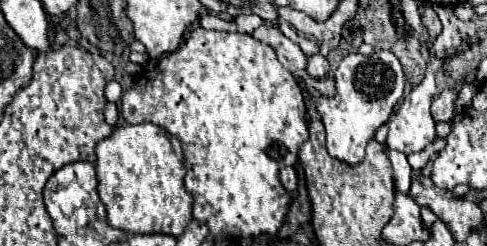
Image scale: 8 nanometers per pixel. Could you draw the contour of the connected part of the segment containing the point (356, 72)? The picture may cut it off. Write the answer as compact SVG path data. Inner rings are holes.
M375 50L371 56L349 54L341 60L335 70L337 94L333 98L325 98L321 94L313 94L317 98L317 110L327 130L327 150L333 158L347 162L351 166L359 164L365 156L367 142L375 136L375 130L389 120L395 104L403 96L405 74L397 56L389 50Z

